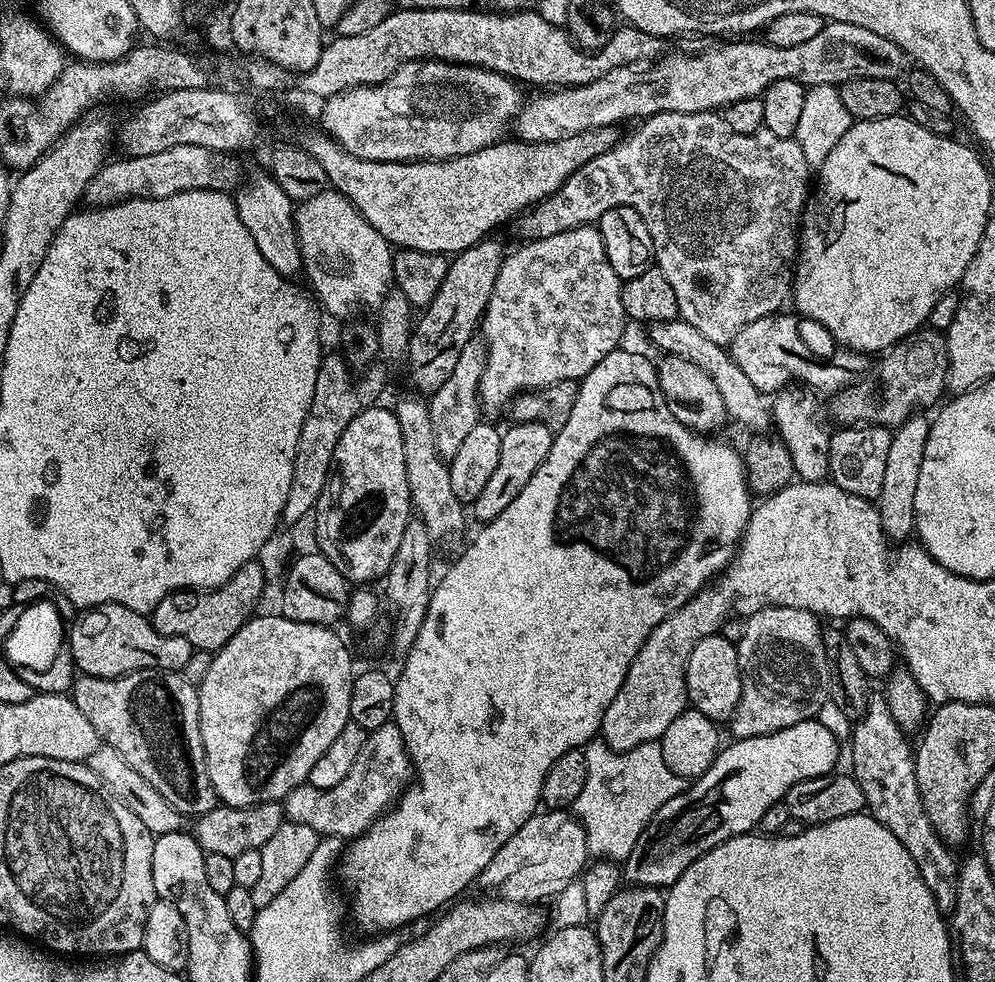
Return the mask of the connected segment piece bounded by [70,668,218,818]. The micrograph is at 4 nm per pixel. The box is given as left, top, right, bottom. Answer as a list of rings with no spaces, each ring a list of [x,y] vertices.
[[[143,668],[128,672],[125,676],[115,676],[107,680],[97,676],[77,675],[70,695],[72,701],[90,718],[90,726],[99,734],[101,741],[118,750],[170,806],[174,806],[185,817],[198,818],[218,806],[216,791],[210,782],[206,766],[206,754],[202,746],[202,730],[198,718],[198,688],[190,683],[180,672],[164,672],[160,668]]]

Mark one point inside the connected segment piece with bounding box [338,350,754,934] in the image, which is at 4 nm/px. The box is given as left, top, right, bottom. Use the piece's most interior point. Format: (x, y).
(527, 638)

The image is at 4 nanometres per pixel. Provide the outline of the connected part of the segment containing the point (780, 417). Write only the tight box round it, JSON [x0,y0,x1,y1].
[770,382,833,484]

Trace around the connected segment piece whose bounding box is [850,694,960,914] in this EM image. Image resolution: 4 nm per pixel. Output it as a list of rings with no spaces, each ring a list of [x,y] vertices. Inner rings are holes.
[[[873,695],[864,716],[855,721],[850,732],[850,772],[862,786],[867,811],[879,824],[886,826],[886,830],[890,830],[890,834],[894,834],[902,846],[906,846],[906,854],[914,858],[914,866],[918,866],[922,882],[930,886],[938,910],[950,914],[956,909],[960,866],[957,857],[948,853],[949,845],[936,833],[922,806],[922,794],[916,781],[914,748],[911,743],[908,745],[907,739],[909,737],[904,729],[894,722],[887,700],[883,695]]]

